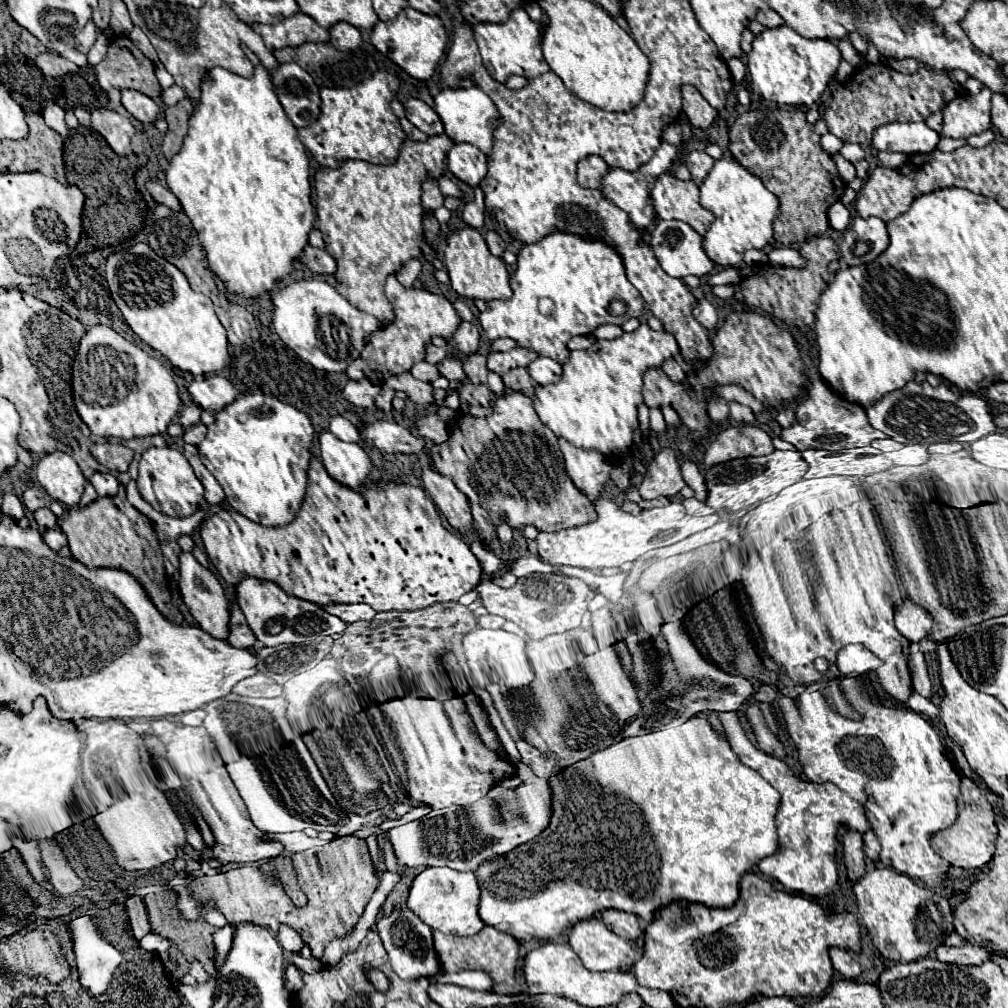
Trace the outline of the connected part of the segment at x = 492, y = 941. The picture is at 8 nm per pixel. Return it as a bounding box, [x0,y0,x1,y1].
[433,926,521,994]

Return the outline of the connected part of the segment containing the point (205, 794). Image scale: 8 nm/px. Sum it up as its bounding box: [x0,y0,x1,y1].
[151,720,283,864]

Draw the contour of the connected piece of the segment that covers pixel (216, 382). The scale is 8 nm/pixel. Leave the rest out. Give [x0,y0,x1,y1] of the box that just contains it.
[189,376,239,410]

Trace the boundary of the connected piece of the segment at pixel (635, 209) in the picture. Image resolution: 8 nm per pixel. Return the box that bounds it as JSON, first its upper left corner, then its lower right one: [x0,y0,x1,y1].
[601,142,677,230]

